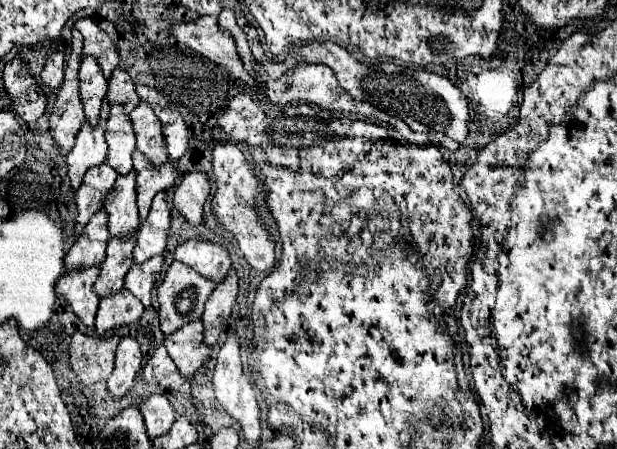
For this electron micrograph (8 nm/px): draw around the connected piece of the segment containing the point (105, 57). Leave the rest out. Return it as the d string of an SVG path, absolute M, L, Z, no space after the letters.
M86 17L78 19L78 21L74 23L74 27L76 27L76 29L82 33L82 37L84 37L82 57L88 57L88 55L96 57L96 61L98 61L98 65L100 65L104 77L110 79L112 71L118 67L118 61L120 61L118 51L116 51L114 43L110 41L110 37L108 37L92 19L86 19Z

